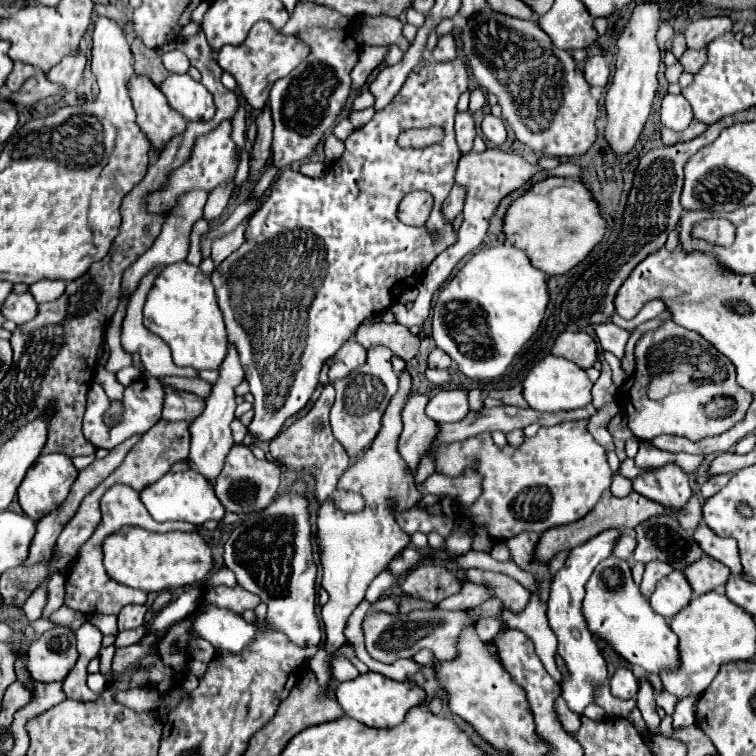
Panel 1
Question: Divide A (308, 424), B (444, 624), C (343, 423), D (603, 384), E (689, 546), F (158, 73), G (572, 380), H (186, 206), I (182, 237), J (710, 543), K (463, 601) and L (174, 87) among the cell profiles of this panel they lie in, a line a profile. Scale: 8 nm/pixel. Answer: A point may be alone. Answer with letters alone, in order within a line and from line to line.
A
B
C
D
E
F
G
H I
J
K
L

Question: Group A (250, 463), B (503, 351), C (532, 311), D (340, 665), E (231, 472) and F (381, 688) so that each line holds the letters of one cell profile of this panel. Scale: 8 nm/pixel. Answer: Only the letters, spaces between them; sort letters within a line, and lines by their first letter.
A E
B C
D
F

